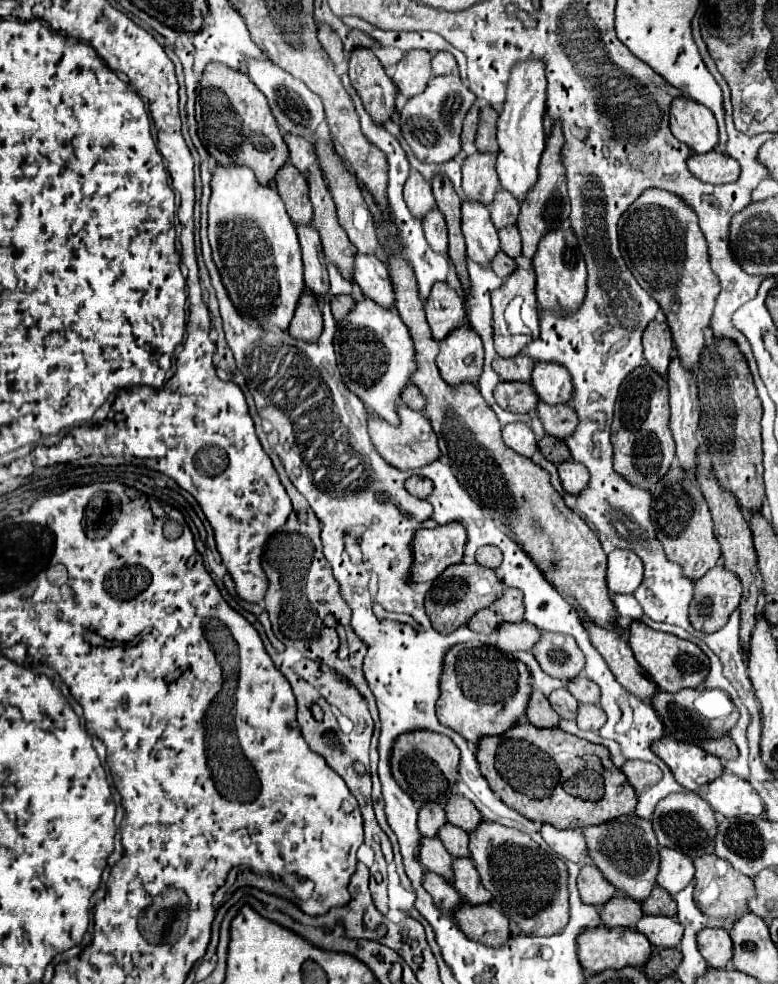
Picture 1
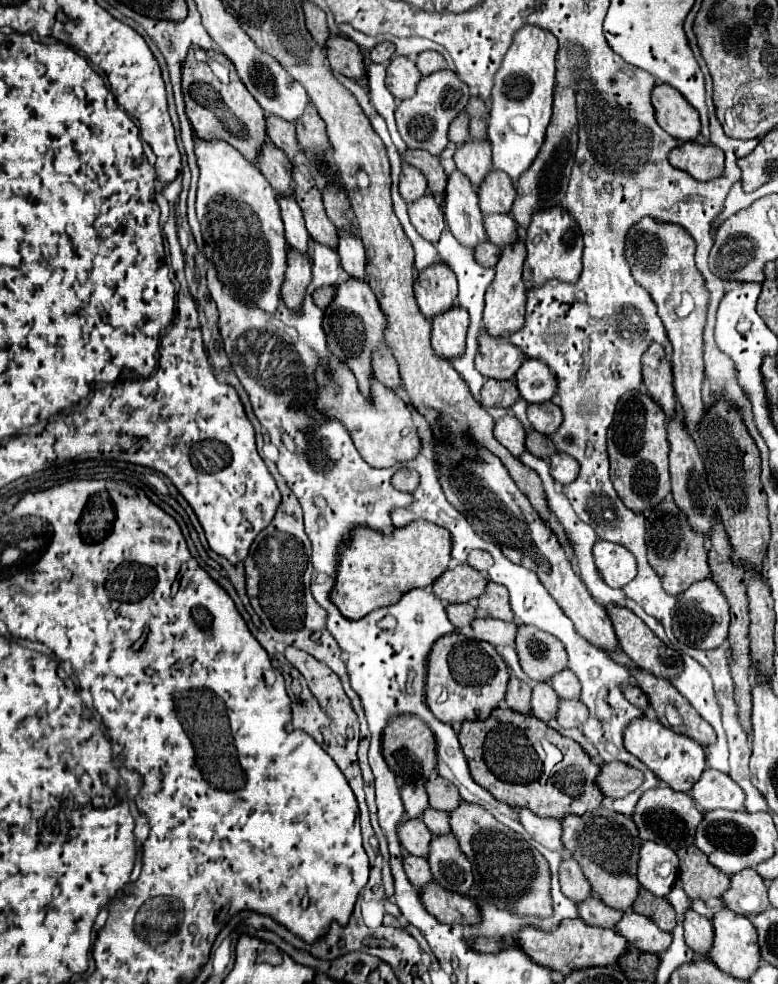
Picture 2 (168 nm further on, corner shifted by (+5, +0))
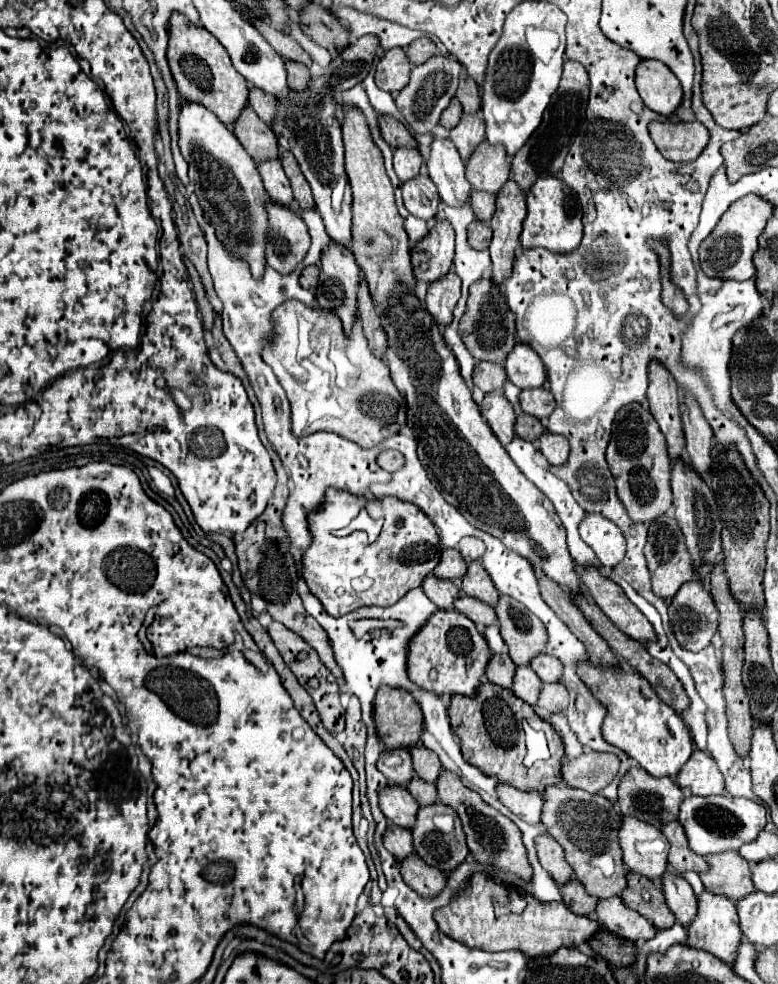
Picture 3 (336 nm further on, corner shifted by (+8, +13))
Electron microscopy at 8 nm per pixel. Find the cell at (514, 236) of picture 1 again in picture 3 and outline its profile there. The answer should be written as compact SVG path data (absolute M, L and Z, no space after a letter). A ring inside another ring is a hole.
M471 191L471 205L473 205L475 217L483 223L489 223L495 213L495 195L485 191Z

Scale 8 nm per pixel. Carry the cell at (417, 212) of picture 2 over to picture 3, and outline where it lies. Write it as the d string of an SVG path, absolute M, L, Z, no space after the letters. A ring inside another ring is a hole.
M417 175L403 183L403 201L411 215L423 221L431 221L437 213L435 201L439 201L437 187L429 177Z

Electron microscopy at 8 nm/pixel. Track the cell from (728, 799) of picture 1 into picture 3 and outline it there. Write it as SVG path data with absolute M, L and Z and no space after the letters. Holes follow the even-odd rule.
M695 749L687 765L679 771L677 783L681 789L691 791L693 795L719 795L725 793L723 775L719 773L719 767L715 765L715 759Z

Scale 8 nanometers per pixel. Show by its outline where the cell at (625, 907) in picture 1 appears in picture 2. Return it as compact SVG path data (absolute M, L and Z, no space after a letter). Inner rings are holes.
M590 896L584 902L580 902L578 912L588 926L600 926L600 928L614 928L618 924L618 918L622 918L624 914L620 910L610 910L608 906L602 906L602 902L598 902L596 896Z

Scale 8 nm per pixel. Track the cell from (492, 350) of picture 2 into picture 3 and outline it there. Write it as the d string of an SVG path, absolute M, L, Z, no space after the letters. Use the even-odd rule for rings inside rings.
M483 277L481 281L473 283L469 289L469 301L467 311L459 323L461 337L469 349L469 353L477 361L493 361L503 365L511 349L515 347L515 315L509 311L505 295L501 289L495 289L489 277Z

